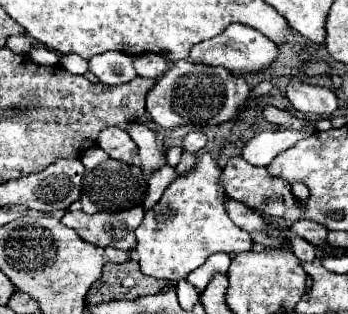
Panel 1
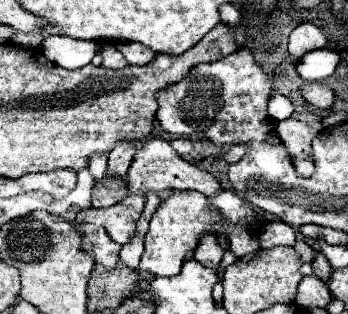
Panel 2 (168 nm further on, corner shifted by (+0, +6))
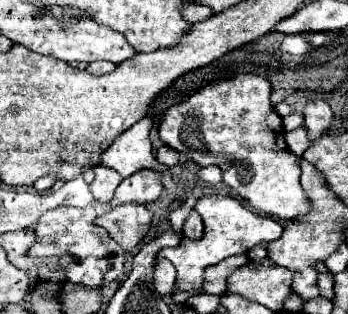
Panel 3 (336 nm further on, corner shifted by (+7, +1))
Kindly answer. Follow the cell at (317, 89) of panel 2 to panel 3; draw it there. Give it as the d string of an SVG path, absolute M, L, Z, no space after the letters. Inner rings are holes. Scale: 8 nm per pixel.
M314 99L314 101L306 103L304 127L308 129L308 135L312 137L312 141L330 129L330 121L332 121L332 111L330 111L330 105L326 101Z

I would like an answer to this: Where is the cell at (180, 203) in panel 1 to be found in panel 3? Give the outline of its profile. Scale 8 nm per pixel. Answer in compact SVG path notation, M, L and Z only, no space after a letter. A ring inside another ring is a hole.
M156 257L154 263L154 287L160 295L168 295L174 291L174 281L176 281L176 271L174 265L168 259Z

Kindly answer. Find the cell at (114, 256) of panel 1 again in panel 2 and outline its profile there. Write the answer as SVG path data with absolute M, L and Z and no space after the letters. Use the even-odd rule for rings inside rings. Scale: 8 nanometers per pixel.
M73 222L75 230L83 238L83 250L93 256L95 264L101 264L103 268L113 270L119 264L119 250L121 246L115 244L109 234L105 232L103 226L93 226L93 224L77 224Z

